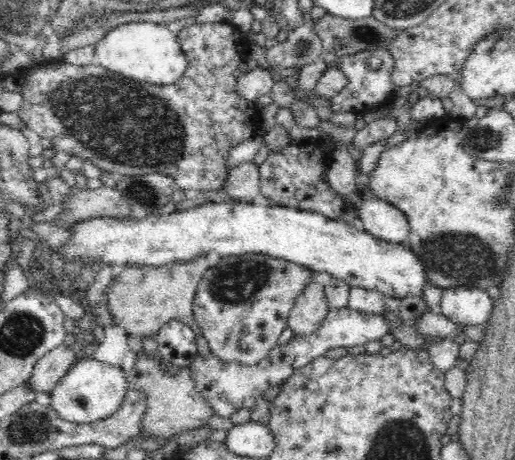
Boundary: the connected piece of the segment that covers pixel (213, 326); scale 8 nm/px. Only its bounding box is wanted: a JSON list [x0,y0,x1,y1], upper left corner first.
[193,254,313,365]

